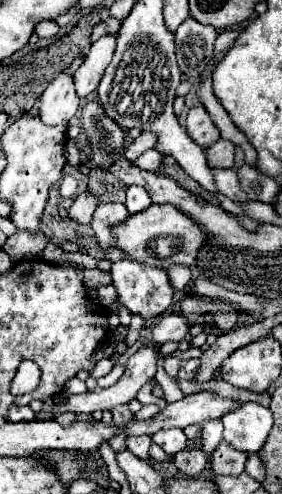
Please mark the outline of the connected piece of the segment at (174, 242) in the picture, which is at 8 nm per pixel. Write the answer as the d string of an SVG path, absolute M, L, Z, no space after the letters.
M151 204L147 210L135 216L129 216L119 226L113 226L111 232L115 238L115 246L125 256L129 256L131 260L137 260L139 264L165 268L165 270L171 264L193 264L197 250L203 246L203 240L205 240L203 230L171 204L161 204L161 206Z

